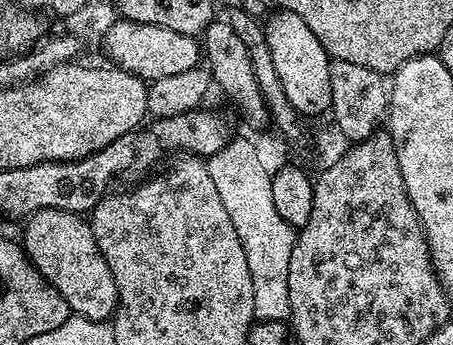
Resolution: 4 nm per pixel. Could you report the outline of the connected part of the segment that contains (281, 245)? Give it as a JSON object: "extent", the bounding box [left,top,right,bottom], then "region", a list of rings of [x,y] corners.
{"extent":[205,136,296,321],"region":[[[238,136],[230,139],[225,148],[211,154],[205,161],[221,204],[245,251],[253,281],[256,321],[288,319],[291,312],[288,292],[289,259],[295,247],[296,231],[286,224],[274,207],[270,169],[267,170],[258,148],[251,141]]]}

